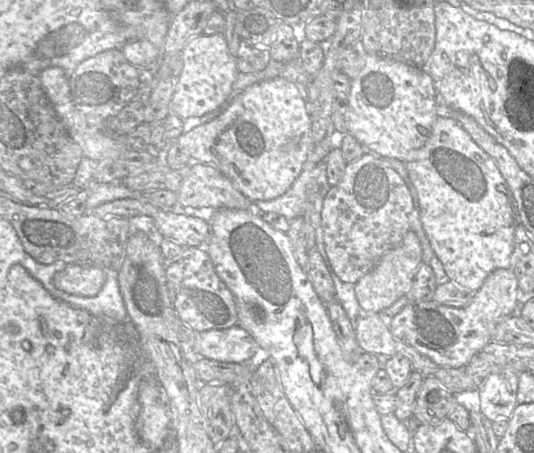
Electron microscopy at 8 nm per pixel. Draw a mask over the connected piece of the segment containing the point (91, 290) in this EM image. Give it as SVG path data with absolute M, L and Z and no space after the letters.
M68 264L53 276L53 284L58 290L82 297L96 296L105 281L102 268L82 264Z

